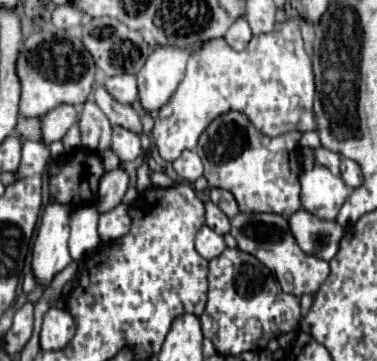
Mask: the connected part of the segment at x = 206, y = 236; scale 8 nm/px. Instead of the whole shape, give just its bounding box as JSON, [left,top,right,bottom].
[196,225,226,259]

